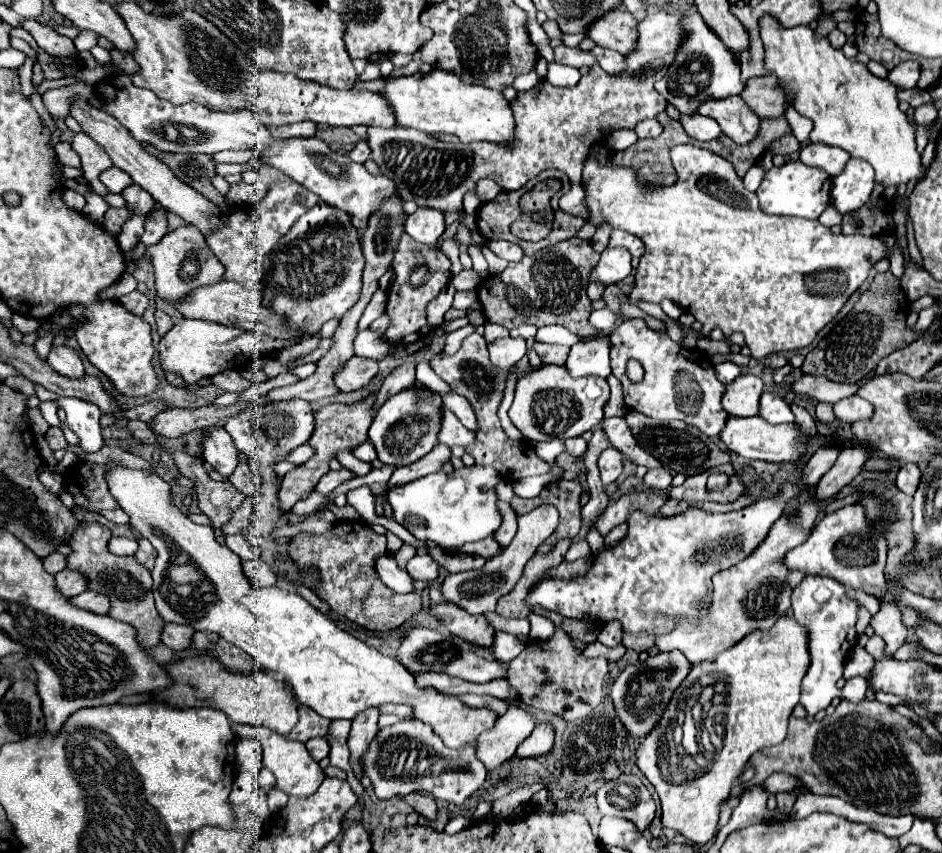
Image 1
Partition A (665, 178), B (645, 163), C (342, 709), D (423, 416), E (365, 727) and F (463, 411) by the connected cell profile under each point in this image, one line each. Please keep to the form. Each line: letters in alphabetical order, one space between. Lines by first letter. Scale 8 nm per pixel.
A B
C
D
E
F

